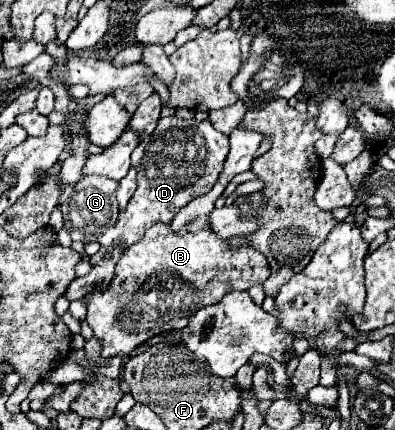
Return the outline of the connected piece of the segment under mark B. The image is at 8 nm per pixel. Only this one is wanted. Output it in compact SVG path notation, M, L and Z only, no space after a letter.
M200 215L192 223L182 225L182 229L172 233L170 223L152 225L144 237L128 247L114 269L114 279L104 291L92 291L84 297L88 317L86 323L92 327L94 337L102 345L102 357L124 355L130 357L134 351L154 335L184 329L188 325L190 315L196 309L218 303L230 291L248 291L256 283L264 283L270 275L270 265L266 257L250 245L242 245L238 249L230 247L230 241L218 239L214 231L210 231L208 215Z

